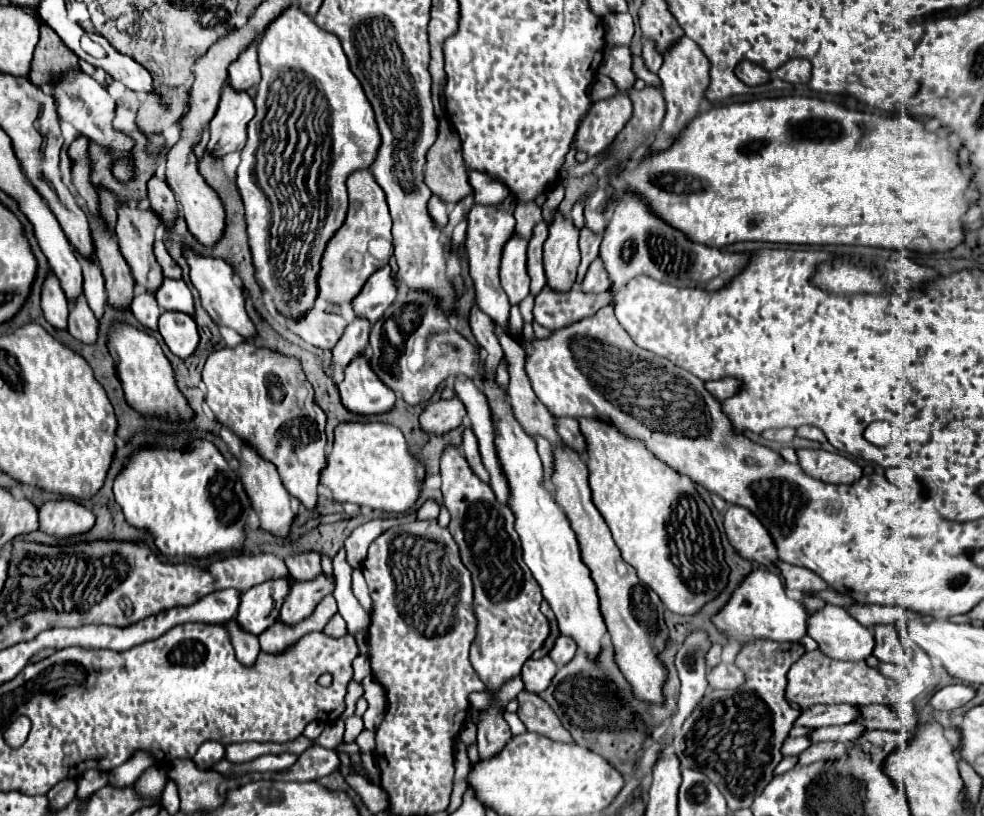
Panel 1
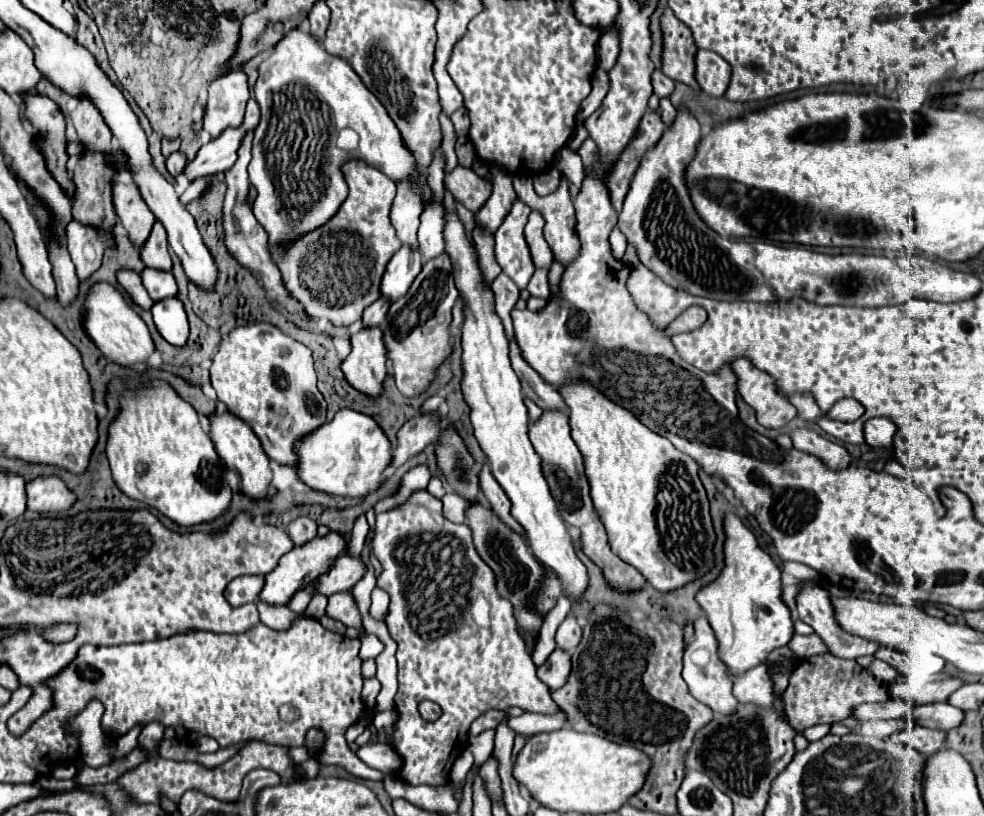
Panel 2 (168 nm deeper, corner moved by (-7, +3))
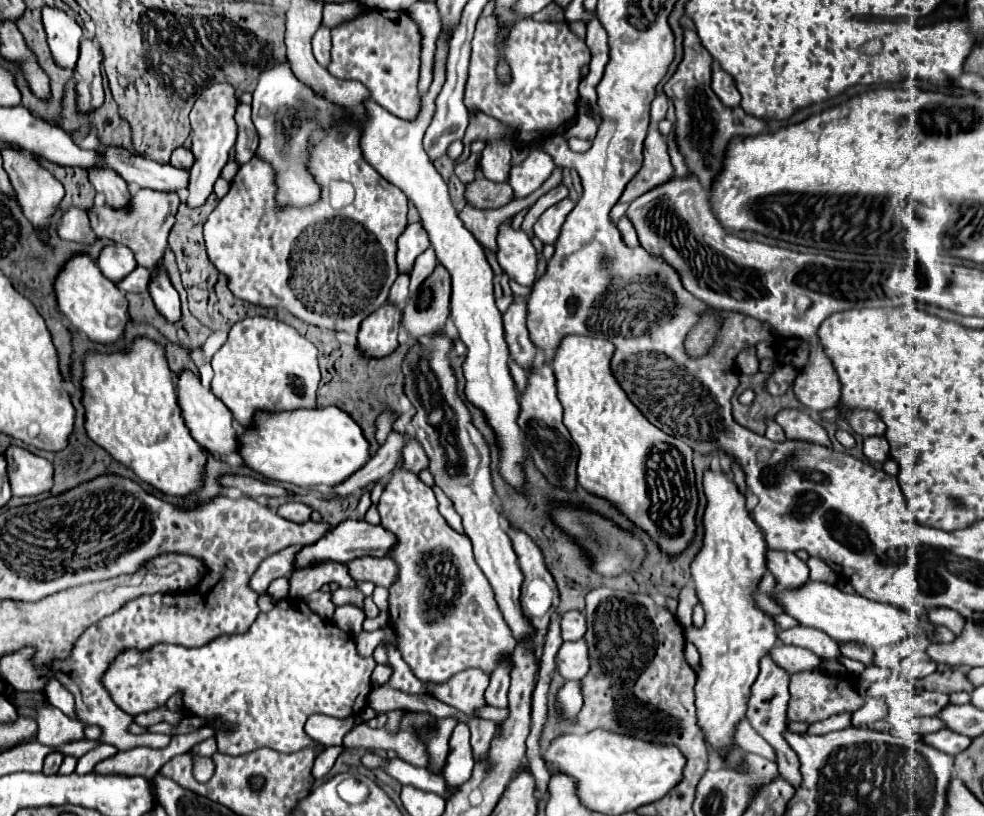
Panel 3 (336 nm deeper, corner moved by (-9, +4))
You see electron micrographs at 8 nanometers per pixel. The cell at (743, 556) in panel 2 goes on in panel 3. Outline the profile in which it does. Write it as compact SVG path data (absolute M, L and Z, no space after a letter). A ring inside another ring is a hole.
M722 471L704 473L708 507L704 513L704 547L692 561L692 579L706 611L702 629L686 629L686 639L698 647L702 671L696 683L698 725L706 741L720 751L732 743L734 727L746 713L750 687L758 677L760 659L778 641L778 625L756 601L756 587L766 573L766 541L744 505L744 495Z

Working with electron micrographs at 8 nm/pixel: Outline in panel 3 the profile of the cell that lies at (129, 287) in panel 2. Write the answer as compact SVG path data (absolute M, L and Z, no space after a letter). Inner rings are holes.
M108 245L102 249L98 259L100 271L114 283L120 283L136 269L134 255L124 245Z

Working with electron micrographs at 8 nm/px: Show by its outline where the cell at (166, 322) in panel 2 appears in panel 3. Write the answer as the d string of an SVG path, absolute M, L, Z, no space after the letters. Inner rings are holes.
M156 273L154 275L154 285L150 285L150 295L154 299L154 305L158 313L168 321L176 323L180 321L180 297L178 291L172 287L170 279L166 273Z

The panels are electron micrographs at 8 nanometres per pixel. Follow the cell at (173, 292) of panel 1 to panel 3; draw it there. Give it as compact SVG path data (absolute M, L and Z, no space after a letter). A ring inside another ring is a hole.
M136 267L134 273L130 273L130 277L126 277L126 281L122 281L122 285L118 285L118 289L122 289L124 293L128 293L128 291L146 293L152 277L154 277L154 271L144 269L144 267Z

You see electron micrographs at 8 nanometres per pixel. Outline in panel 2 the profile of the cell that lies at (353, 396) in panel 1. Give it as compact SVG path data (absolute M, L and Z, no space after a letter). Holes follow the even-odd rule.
M364 326L352 336L352 352L342 362L342 372L356 390L368 396L378 396L382 392L382 382L388 372L386 346L378 326Z

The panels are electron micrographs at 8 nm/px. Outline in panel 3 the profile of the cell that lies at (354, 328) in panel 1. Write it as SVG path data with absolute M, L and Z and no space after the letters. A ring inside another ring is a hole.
M400 275L400 277L394 281L392 289L390 289L388 303L390 303L390 305L396 305L396 307L400 309L402 303L406 301L406 297L408 297L408 275L406 275L406 277Z

